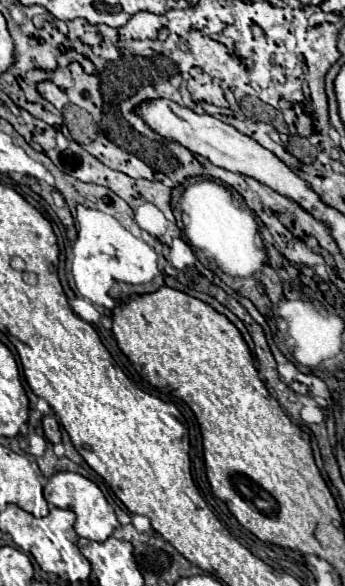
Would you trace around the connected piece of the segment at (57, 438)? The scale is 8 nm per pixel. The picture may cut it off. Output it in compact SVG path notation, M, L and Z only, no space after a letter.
M44 416L42 426L44 426L44 434L46 434L46 438L48 438L52 444L60 444L60 442L62 442L62 434L60 434L60 426L58 426L56 418L52 418L52 416Z

